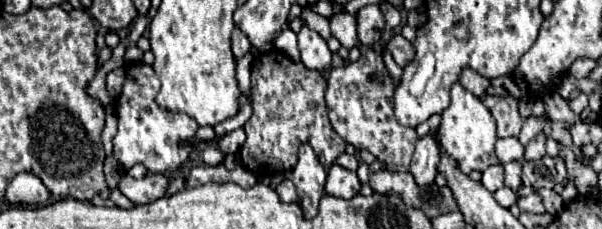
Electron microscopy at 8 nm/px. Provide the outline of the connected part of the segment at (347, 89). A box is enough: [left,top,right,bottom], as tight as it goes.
[325,48,417,172]

